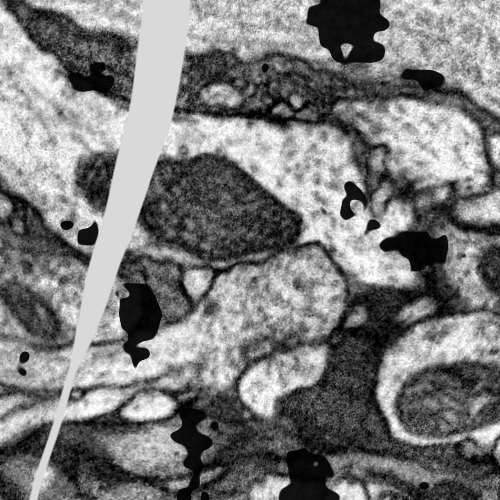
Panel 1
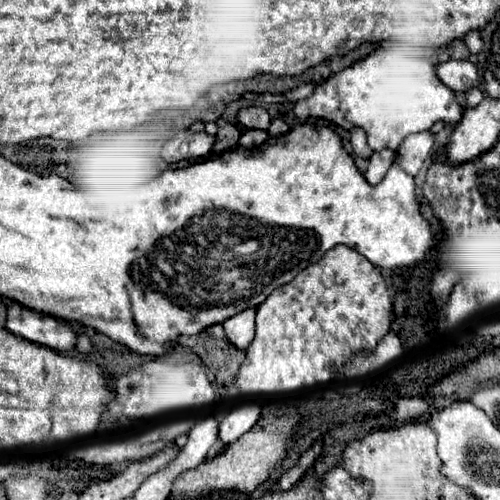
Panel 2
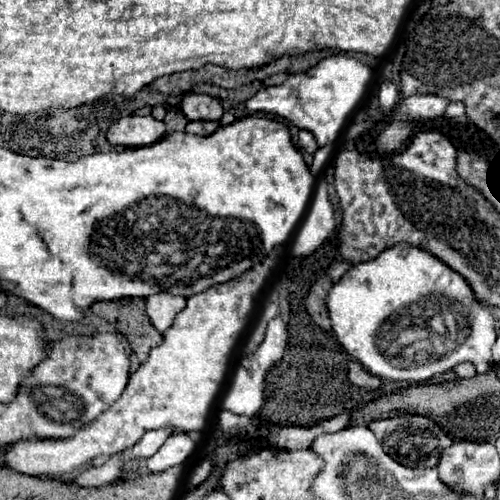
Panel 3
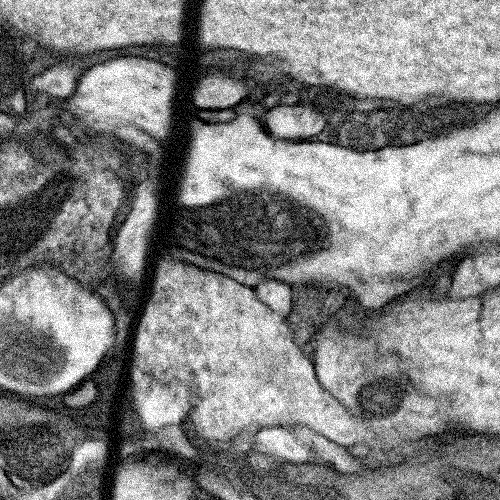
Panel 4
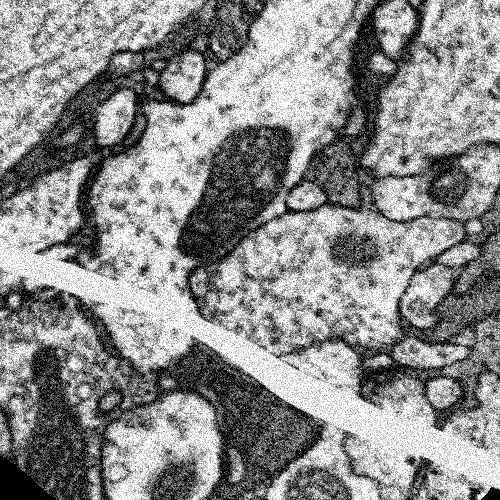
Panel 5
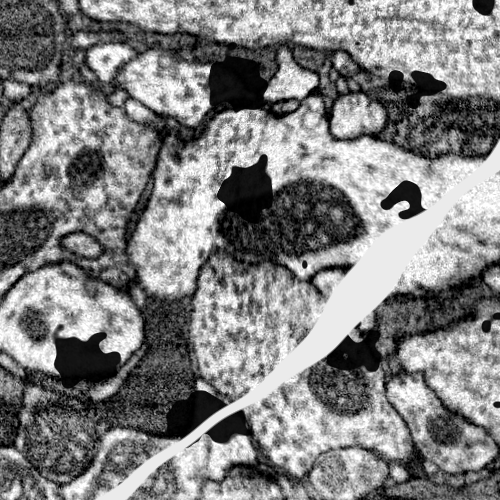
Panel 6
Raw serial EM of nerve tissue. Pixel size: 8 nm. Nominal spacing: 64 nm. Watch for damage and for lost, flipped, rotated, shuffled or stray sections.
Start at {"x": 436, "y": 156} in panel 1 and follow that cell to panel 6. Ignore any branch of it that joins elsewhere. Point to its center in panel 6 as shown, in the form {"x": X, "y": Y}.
{"x": 188, "y": 90}

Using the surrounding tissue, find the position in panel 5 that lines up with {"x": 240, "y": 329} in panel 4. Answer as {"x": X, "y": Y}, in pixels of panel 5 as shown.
{"x": 311, "y": 248}

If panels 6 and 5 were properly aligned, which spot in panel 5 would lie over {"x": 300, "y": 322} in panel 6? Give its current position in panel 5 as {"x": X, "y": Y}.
{"x": 307, "y": 242}

